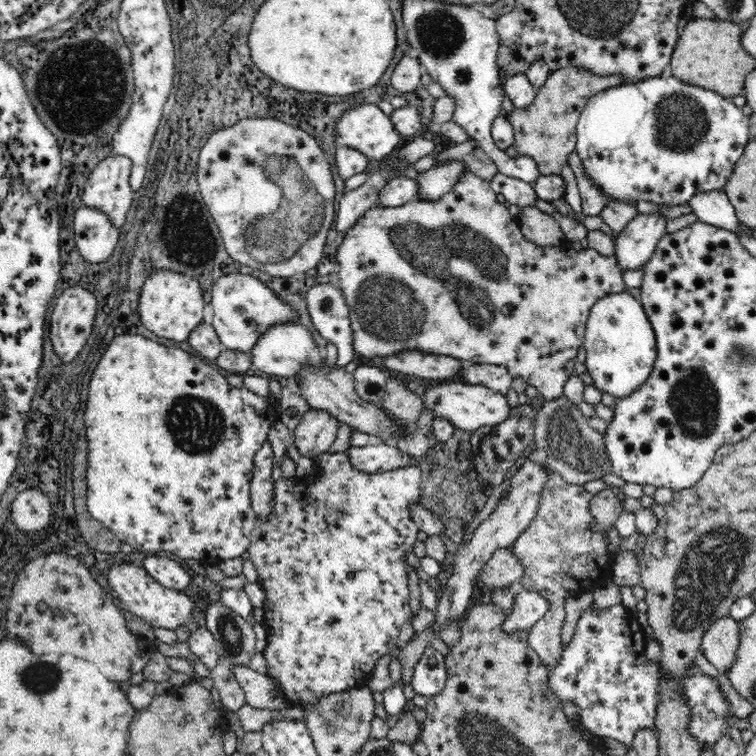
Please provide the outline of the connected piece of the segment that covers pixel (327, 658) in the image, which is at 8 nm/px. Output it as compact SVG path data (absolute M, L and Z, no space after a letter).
M324 452L318 458L318 474L300 480L300 478L282 478L280 482L274 484L274 502L272 502L272 514L266 522L256 520L256 528L252 530L252 544L248 548L250 552L250 560L254 562L256 570L258 570L258 584L262 586L266 600L264 600L264 610L260 612L262 624L266 628L268 634L268 646L262 652L266 662L268 662L268 672L266 676L274 682L274 690L278 696L282 696L286 700L286 704L290 708L302 708L306 710L312 702L324 698L324 696L332 696L332 694L340 694L340 692L348 692L348 690L356 690L356 688L364 688L368 684L368 680L372 678L372 672L378 664L378 660L382 656L390 656L390 652L396 648L398 642L398 634L400 628L410 620L412 610L410 610L410 590L408 590L408 572L406 572L406 554L414 550L416 542L418 542L418 526L412 520L412 512L410 506L420 502L422 496L422 470L420 466L406 466L406 468L396 468L390 472L362 472L358 468L352 466L348 454L330 454Z

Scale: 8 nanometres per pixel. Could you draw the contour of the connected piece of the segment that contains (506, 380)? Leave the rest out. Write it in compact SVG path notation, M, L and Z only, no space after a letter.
M466 364L462 368L462 382L470 386L484 386L496 394L508 396L512 390L514 378L508 374L508 368L494 364Z

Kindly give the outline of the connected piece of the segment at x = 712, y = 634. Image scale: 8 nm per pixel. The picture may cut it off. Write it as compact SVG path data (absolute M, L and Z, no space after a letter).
M732 616L716 620L704 634L702 654L720 672L728 672L736 664L736 650L740 646L740 622Z

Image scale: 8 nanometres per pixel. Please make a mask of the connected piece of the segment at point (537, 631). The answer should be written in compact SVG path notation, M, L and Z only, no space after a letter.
M546 468L548 480L540 494L538 504L538 516L530 524L528 530L524 530L518 540L510 546L512 552L520 558L524 566L524 578L522 586L528 592L536 592L544 596L550 604L544 618L540 618L530 630L528 630L528 644L538 656L544 660L544 664L552 670L560 658L562 658L562 628L566 622L566 604L572 596L578 596L588 590L596 590L604 586L606 582L612 582L614 574L614 562L620 552L634 552L636 560L640 560L646 536L634 534L630 538L620 538L620 550L616 554L608 552L608 534L592 530L592 496L584 490L584 486L576 486L566 482L560 474Z

